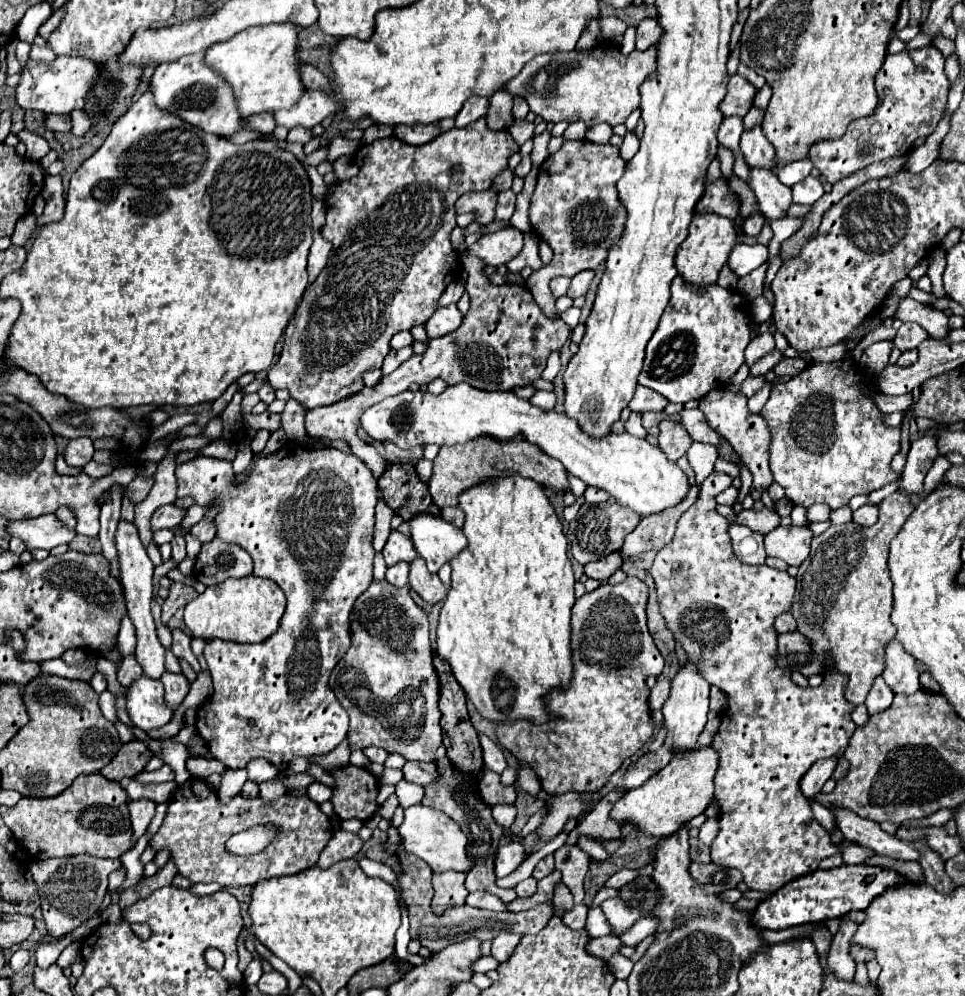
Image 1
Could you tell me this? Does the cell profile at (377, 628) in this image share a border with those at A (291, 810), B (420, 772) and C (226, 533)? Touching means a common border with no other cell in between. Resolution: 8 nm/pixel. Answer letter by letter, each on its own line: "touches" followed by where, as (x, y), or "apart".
A: apart
B: touches (420, 761)
C: touches (339, 660)

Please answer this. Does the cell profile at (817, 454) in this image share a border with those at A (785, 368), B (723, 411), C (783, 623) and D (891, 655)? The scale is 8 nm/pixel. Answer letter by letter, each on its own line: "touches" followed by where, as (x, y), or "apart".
A: touches (800, 371)
B: touches (768, 445)
C: apart
D: apart

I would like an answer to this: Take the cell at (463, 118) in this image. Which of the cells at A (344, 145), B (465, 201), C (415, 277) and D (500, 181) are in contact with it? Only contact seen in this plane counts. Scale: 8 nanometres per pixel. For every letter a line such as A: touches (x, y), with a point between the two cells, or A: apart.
A: apart
B: apart
C: touches (470, 123)
D: apart

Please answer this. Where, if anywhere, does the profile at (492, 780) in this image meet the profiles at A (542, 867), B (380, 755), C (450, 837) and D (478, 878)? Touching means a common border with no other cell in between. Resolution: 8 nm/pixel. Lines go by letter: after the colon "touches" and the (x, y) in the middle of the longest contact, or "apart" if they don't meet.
A: apart
B: apart
C: apart
D: touches (480, 797)

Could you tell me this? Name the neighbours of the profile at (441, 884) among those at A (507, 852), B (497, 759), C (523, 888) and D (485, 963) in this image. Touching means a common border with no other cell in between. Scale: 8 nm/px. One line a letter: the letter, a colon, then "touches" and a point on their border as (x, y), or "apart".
A: apart
B: apart
C: apart
D: apart

